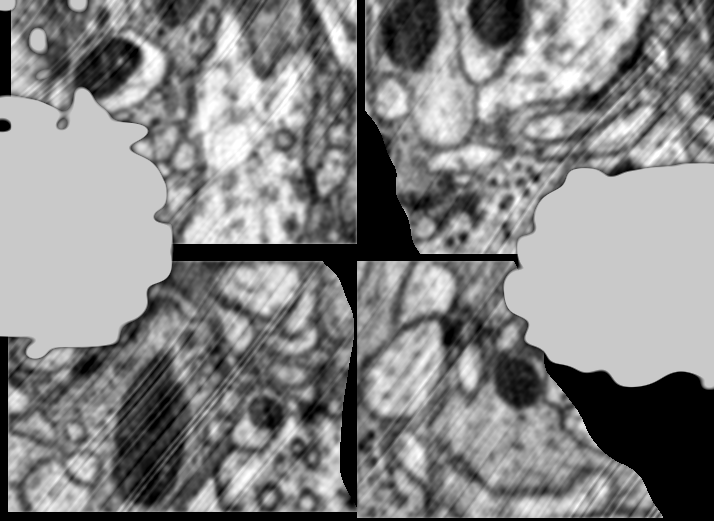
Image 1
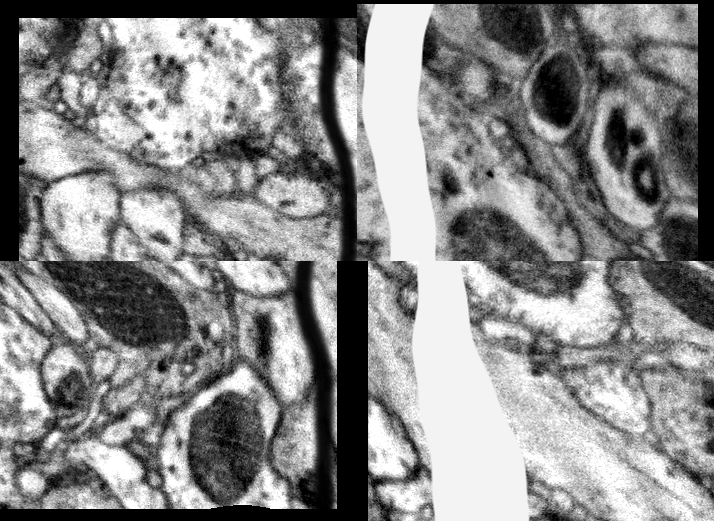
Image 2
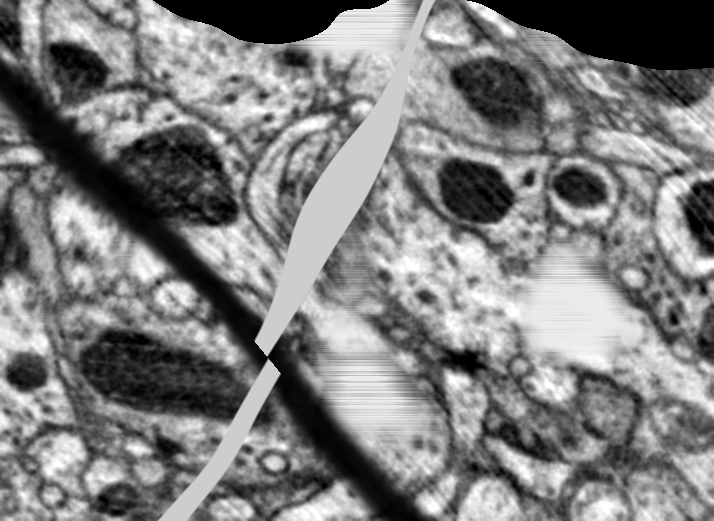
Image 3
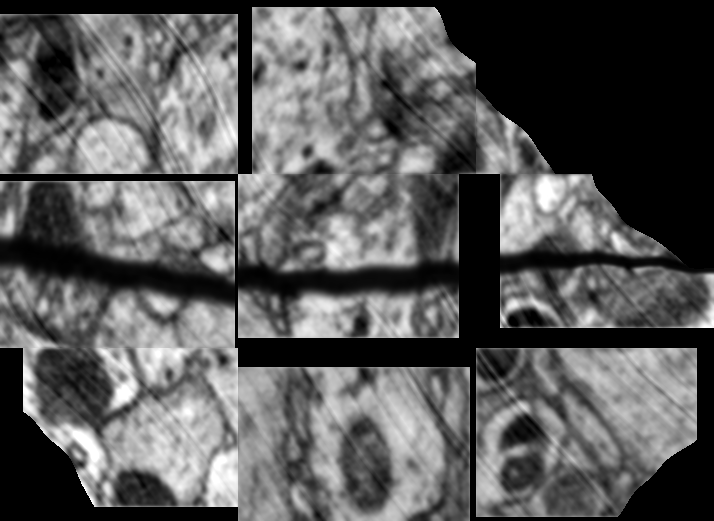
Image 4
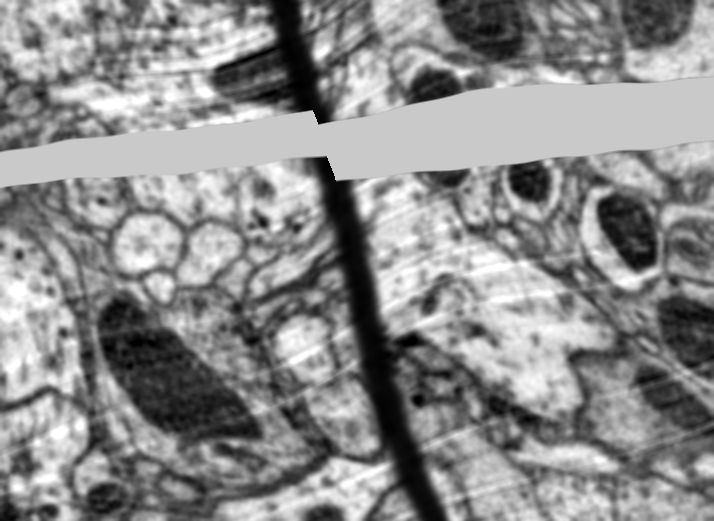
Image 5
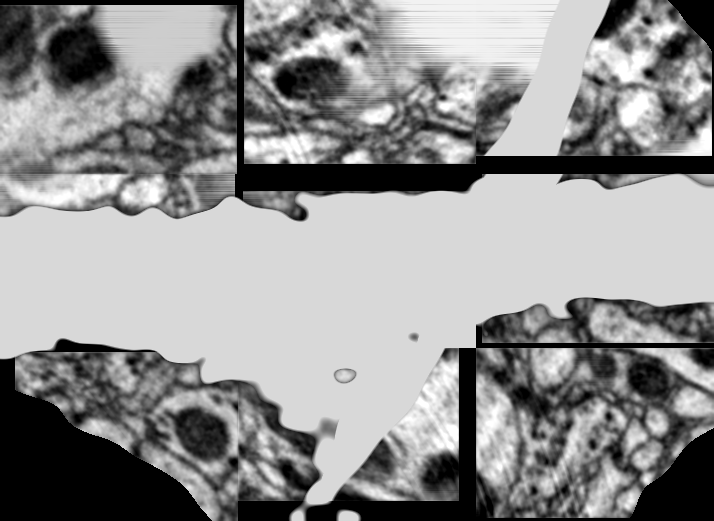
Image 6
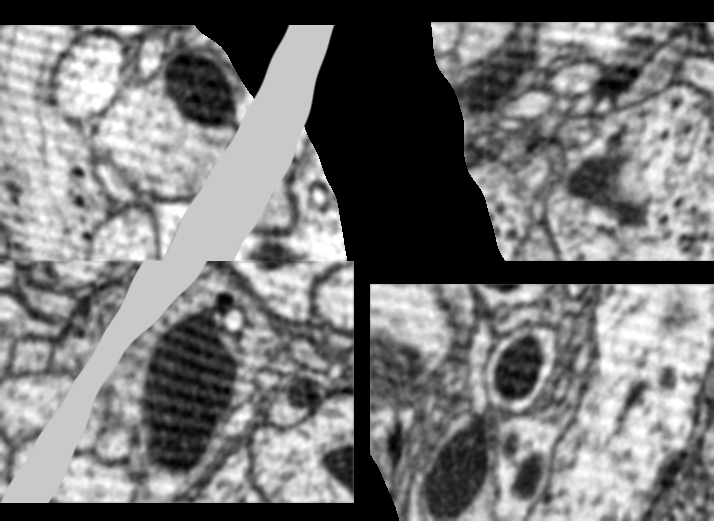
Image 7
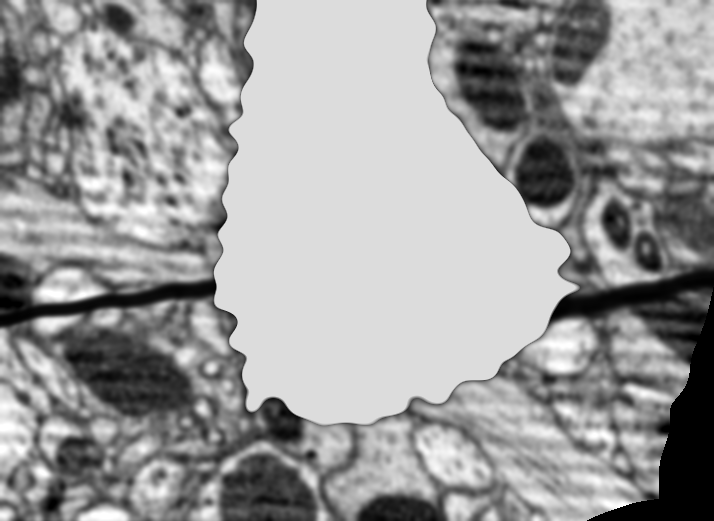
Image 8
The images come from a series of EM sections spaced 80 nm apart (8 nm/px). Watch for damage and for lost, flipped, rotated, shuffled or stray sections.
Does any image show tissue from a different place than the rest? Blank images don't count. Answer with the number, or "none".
6

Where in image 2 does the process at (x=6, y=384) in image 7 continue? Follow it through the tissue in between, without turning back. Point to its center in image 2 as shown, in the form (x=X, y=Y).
(x=155, y=216)

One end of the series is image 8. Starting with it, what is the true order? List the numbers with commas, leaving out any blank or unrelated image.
8, 2, 4, 7, 5, 1, 3

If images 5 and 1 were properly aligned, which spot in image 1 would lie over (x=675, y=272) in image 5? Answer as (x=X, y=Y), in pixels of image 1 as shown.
(x=131, y=20)

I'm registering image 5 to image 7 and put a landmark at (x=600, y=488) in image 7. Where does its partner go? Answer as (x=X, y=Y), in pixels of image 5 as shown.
(x=381, y=233)

